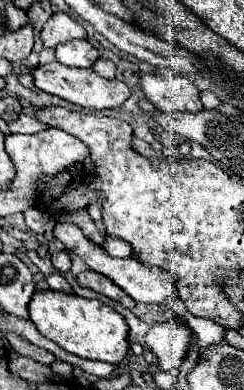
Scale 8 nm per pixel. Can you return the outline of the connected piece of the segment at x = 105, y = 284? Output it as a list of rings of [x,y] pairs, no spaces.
[[[87,269],[87,271],[79,273],[79,275],[77,275],[77,283],[79,283],[81,287],[93,289],[93,291],[97,291],[97,293],[103,293],[103,295],[107,295],[107,297],[111,297],[111,299],[123,303],[127,309],[133,309],[133,307],[135,307],[135,301],[131,299],[131,295],[127,295],[119,285],[115,285],[113,281],[109,281],[107,277],[103,277],[101,273],[97,273],[97,271],[93,271],[93,269]]]

